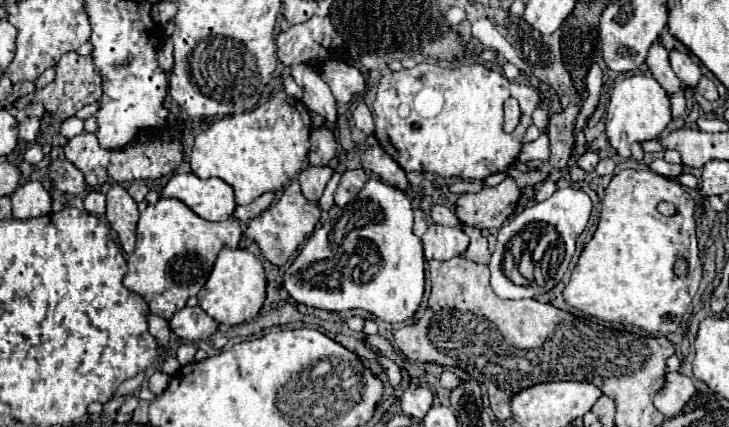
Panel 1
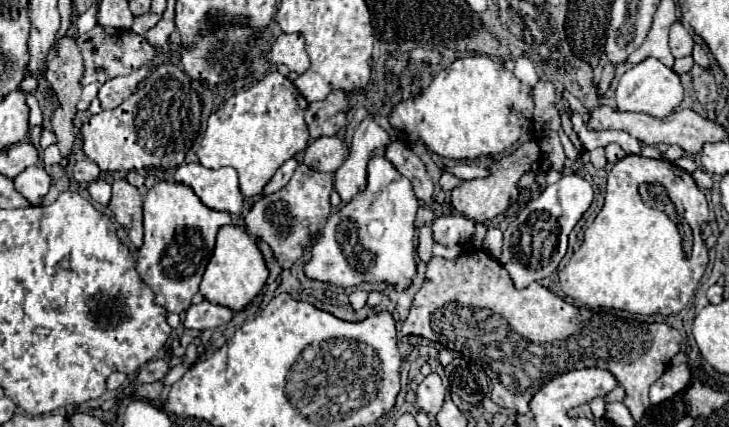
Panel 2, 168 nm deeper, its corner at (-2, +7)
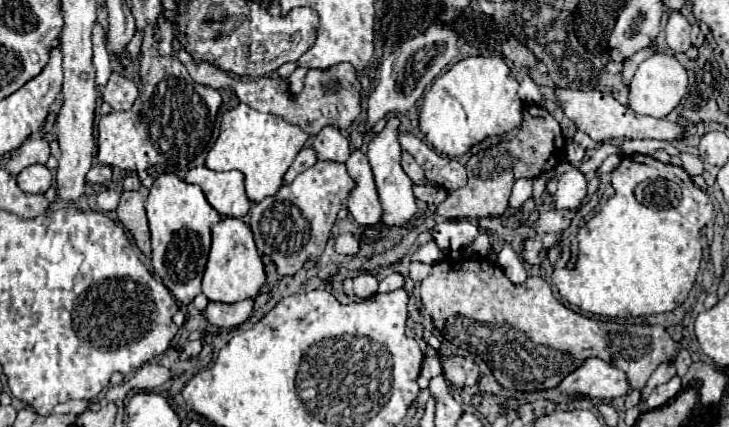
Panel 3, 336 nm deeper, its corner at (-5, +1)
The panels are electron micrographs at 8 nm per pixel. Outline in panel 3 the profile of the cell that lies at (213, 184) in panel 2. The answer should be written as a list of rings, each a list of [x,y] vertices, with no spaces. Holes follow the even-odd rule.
[[[194,167],[186,173],[186,183],[200,185],[208,203],[224,217],[242,219],[250,209],[244,193],[244,175],[240,171],[216,173],[208,167]]]

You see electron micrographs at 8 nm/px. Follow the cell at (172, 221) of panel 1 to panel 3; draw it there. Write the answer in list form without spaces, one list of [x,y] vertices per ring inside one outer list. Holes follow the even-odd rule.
[[[160,175],[146,199],[146,213],[152,233],[152,267],[180,305],[190,305],[200,293],[202,275],[210,251],[210,233],[222,215],[210,207],[202,189],[180,181],[176,175]]]

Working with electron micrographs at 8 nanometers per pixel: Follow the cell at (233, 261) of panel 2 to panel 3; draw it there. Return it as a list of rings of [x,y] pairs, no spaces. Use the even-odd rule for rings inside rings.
[[[226,217],[220,223],[216,223],[212,227],[212,249],[202,279],[202,293],[208,297],[208,301],[238,303],[244,299],[254,299],[264,283],[264,265],[254,245],[252,231],[246,227],[246,223],[234,217]]]

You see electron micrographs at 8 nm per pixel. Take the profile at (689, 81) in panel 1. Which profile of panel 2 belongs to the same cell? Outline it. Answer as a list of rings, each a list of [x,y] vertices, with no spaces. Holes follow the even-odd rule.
[[[675,21],[675,23],[671,25],[671,31],[669,31],[669,47],[671,47],[673,57],[691,55],[693,39],[691,39],[689,31],[683,27],[681,21]]]

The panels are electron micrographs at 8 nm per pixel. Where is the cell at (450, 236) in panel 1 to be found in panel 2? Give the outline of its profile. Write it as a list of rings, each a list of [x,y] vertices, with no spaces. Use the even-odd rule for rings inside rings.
[[[441,215],[433,221],[433,237],[437,243],[445,247],[459,245],[461,241],[469,241],[475,231],[475,221],[463,215]]]

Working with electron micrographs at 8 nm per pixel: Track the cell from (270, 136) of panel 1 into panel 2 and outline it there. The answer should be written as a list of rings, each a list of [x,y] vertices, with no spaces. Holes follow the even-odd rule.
[[[271,71],[259,83],[235,93],[221,109],[211,113],[197,157],[201,165],[209,169],[227,165],[237,169],[243,197],[257,197],[275,171],[307,147],[309,131],[303,119],[305,109],[307,101],[295,85],[279,71]]]

